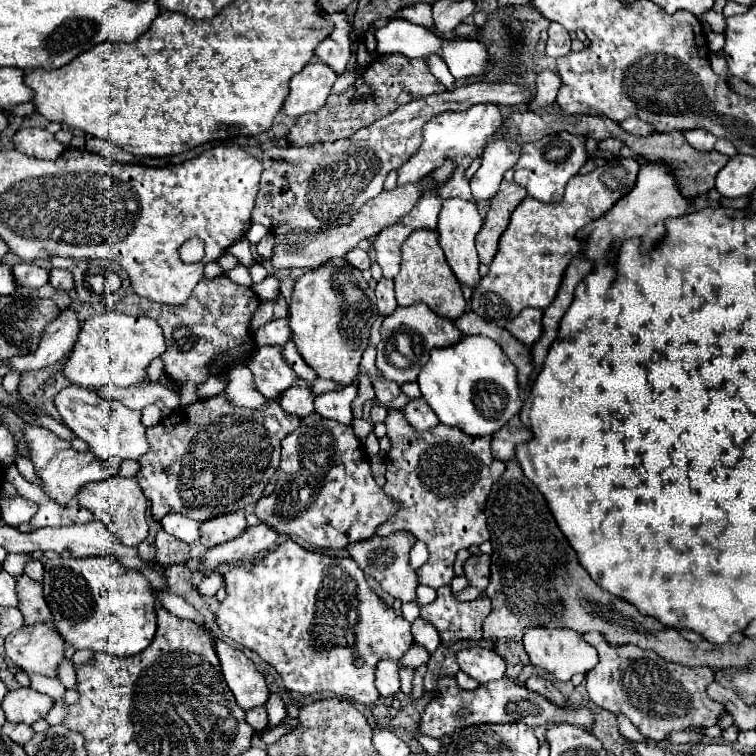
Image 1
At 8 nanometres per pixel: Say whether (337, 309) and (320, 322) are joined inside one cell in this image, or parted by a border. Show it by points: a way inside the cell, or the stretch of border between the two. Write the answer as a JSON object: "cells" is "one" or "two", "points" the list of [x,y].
{"cells":"one","points":[[328,314]]}

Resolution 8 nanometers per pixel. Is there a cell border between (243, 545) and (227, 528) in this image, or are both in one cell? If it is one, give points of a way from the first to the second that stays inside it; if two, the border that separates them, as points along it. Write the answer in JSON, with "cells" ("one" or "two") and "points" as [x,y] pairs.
{"cells":"two","points":[[208,549],[228,543],[230,540],[235,540],[236,538],[238,538],[238,536],[244,535],[245,529],[248,529],[249,527]]}

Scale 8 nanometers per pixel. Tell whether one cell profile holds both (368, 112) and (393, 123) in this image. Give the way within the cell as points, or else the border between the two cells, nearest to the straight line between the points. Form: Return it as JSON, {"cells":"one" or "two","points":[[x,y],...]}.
{"cells":"two","points":[[323,143],[352,137],[362,128],[371,126],[376,120],[392,113],[401,105],[413,102],[421,97],[439,94]]}

